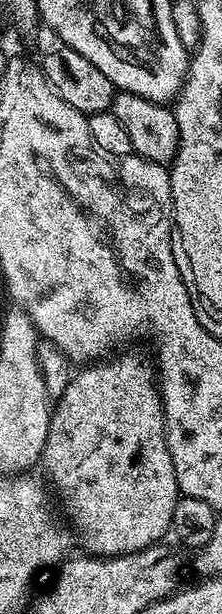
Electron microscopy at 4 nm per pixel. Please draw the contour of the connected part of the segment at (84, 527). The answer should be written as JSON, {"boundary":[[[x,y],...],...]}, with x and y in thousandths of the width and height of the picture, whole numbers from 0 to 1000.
{"boundary":[[[559,577],[491,583],[374,594],[356,601],[369,604],[284,632],[261,655],[252,648],[180,748],[248,795],[279,798],[356,879],[423,906],[604,902],[725,884],[725,876],[770,868],[775,840],[811,813],[775,743],[748,728],[748,684],[698,598],[622,577],[599,583]]]}

